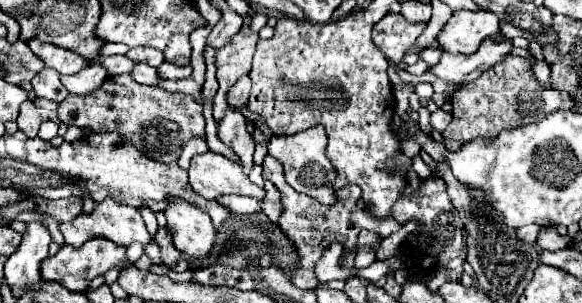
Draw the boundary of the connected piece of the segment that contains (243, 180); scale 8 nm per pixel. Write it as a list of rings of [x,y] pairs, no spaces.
[[[214,151],[194,155],[188,177],[192,189],[204,199],[218,199],[222,195],[244,195],[262,199],[264,195],[264,189],[254,185],[238,163]]]

